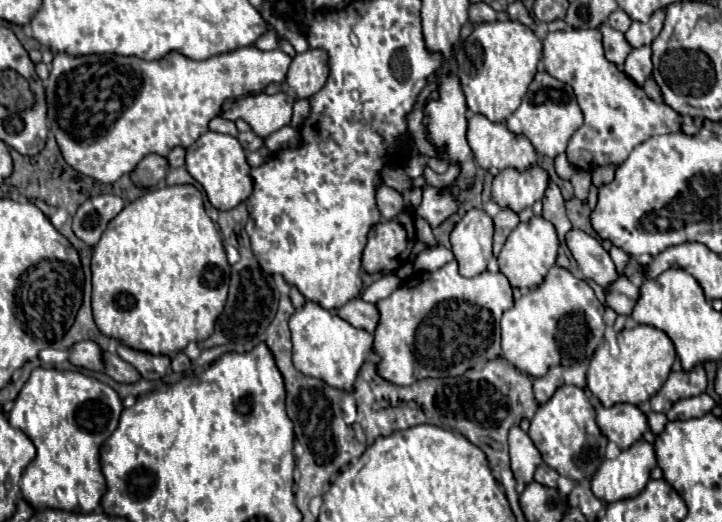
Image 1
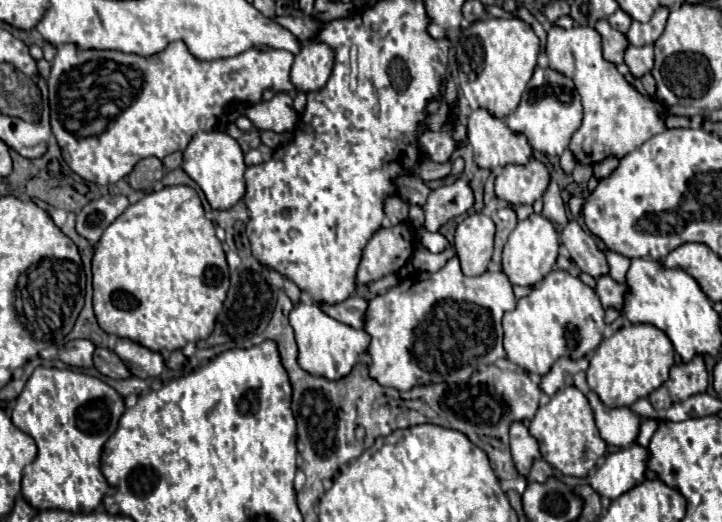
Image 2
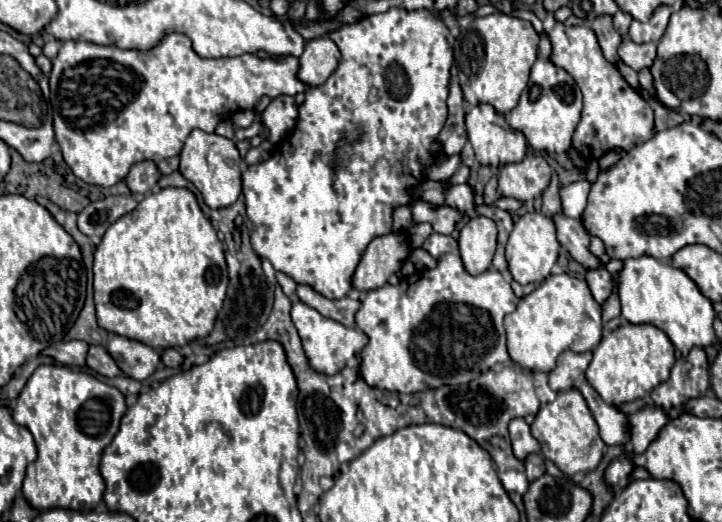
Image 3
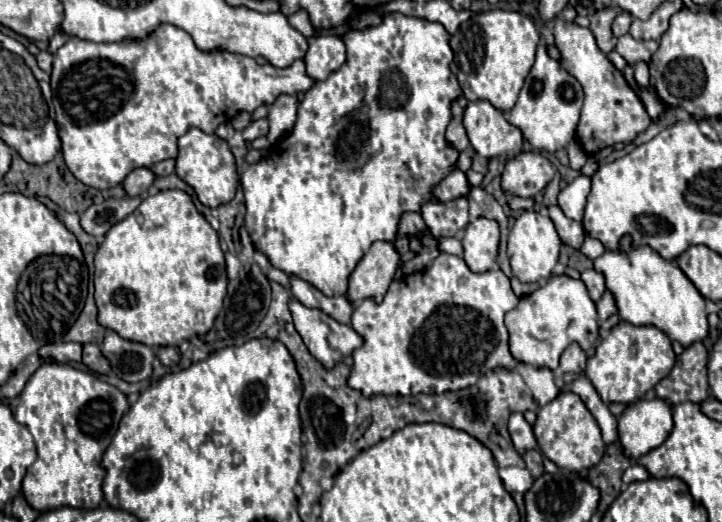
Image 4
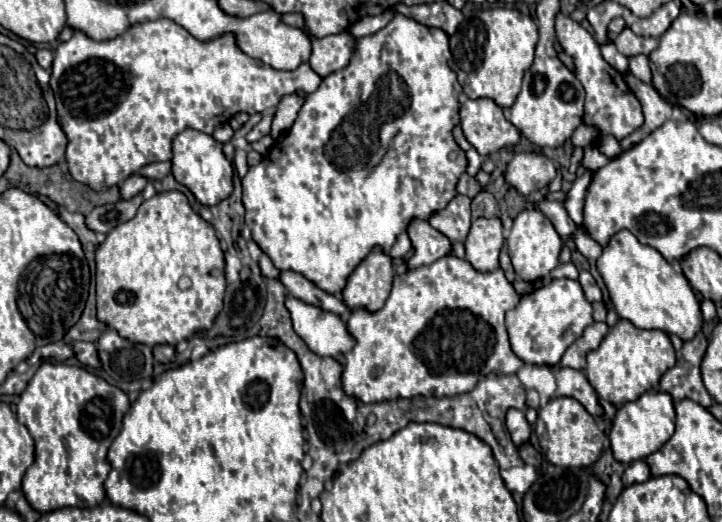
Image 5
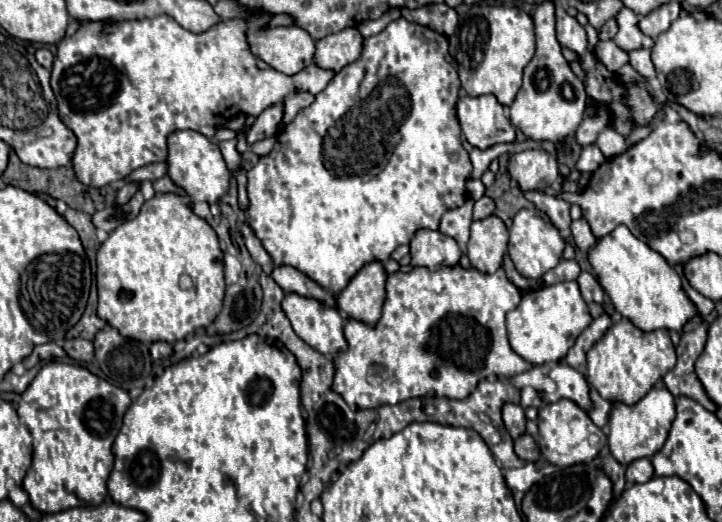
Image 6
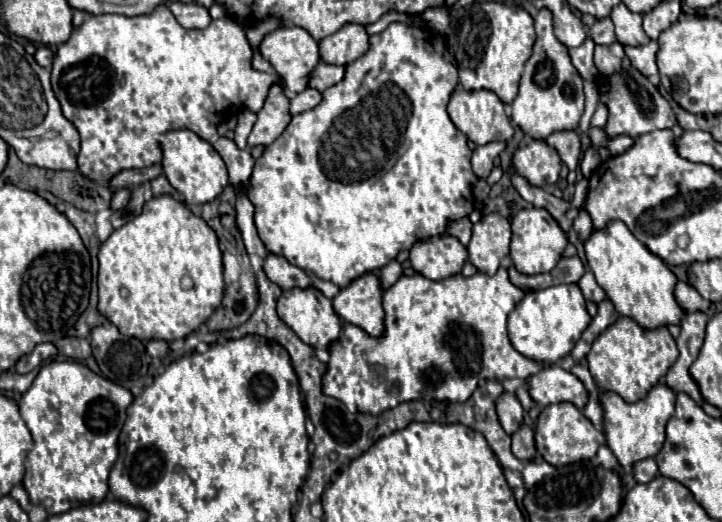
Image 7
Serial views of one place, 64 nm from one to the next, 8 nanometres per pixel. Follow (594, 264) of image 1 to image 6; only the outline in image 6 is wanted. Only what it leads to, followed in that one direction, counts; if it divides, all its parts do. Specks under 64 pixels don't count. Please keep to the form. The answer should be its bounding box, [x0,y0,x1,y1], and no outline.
[524,192,572,230]

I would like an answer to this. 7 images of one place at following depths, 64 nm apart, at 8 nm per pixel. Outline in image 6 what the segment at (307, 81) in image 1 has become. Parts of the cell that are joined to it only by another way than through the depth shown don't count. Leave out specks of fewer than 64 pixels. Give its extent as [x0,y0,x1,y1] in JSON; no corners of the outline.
[314,28,362,72]

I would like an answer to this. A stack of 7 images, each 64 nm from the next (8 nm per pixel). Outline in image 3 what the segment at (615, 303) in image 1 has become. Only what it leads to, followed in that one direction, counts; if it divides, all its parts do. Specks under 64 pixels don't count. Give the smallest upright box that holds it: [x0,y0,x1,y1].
[586,270,614,304]

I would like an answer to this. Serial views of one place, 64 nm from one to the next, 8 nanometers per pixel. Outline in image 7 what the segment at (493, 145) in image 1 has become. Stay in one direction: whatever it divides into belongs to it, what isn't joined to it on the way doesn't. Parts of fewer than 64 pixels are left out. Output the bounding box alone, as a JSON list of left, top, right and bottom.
[448,90,514,146]

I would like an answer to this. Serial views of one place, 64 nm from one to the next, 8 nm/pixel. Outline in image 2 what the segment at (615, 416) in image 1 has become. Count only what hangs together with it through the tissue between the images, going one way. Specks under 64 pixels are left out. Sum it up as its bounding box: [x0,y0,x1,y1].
[586,394,642,448]

